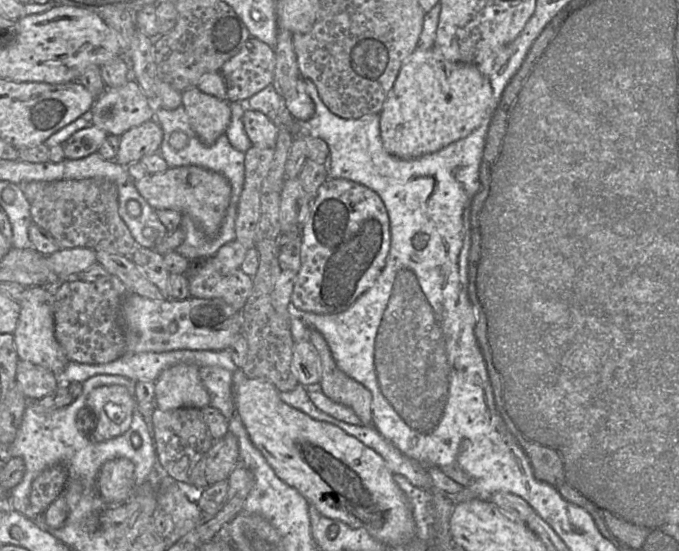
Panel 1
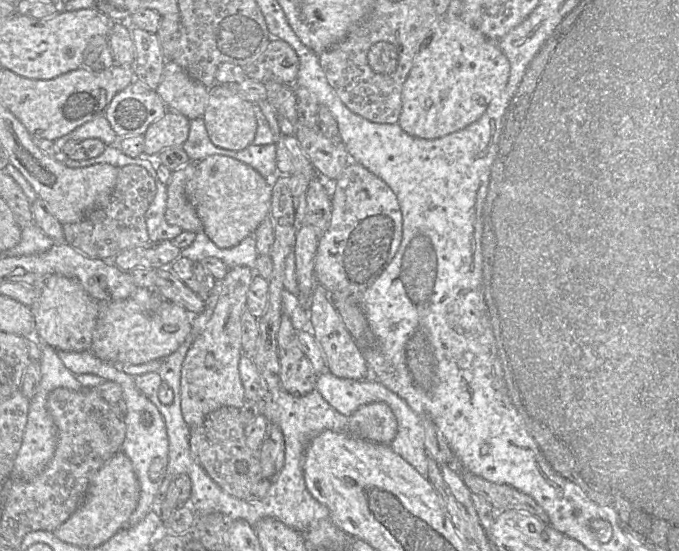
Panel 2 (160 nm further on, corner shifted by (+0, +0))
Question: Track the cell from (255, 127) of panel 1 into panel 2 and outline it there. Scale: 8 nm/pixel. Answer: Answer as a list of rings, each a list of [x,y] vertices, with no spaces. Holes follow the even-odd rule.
[[[280,135],[276,140],[276,165],[280,174],[303,174],[311,180],[320,178],[331,197],[334,192],[334,182],[325,179],[317,173],[314,166],[303,152],[294,135]]]

